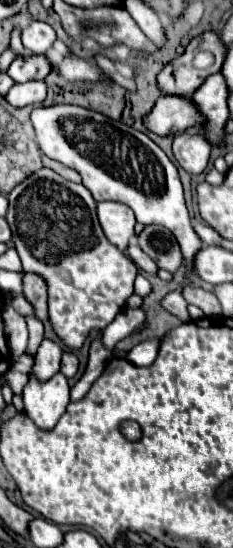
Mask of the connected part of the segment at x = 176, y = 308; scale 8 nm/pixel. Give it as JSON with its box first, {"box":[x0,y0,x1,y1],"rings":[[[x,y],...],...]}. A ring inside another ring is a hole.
{"box":[160,282,191,323],"rings":[[[184,282],[184,284],[182,284],[178,290],[174,290],[174,292],[166,294],[166,296],[160,300],[160,306],[162,306],[164,310],[168,310],[170,314],[178,316],[183,323],[191,320],[187,311],[188,304],[184,298],[182,298],[182,294],[180,294],[180,290],[182,290],[186,284],[188,284],[188,282]]]}

